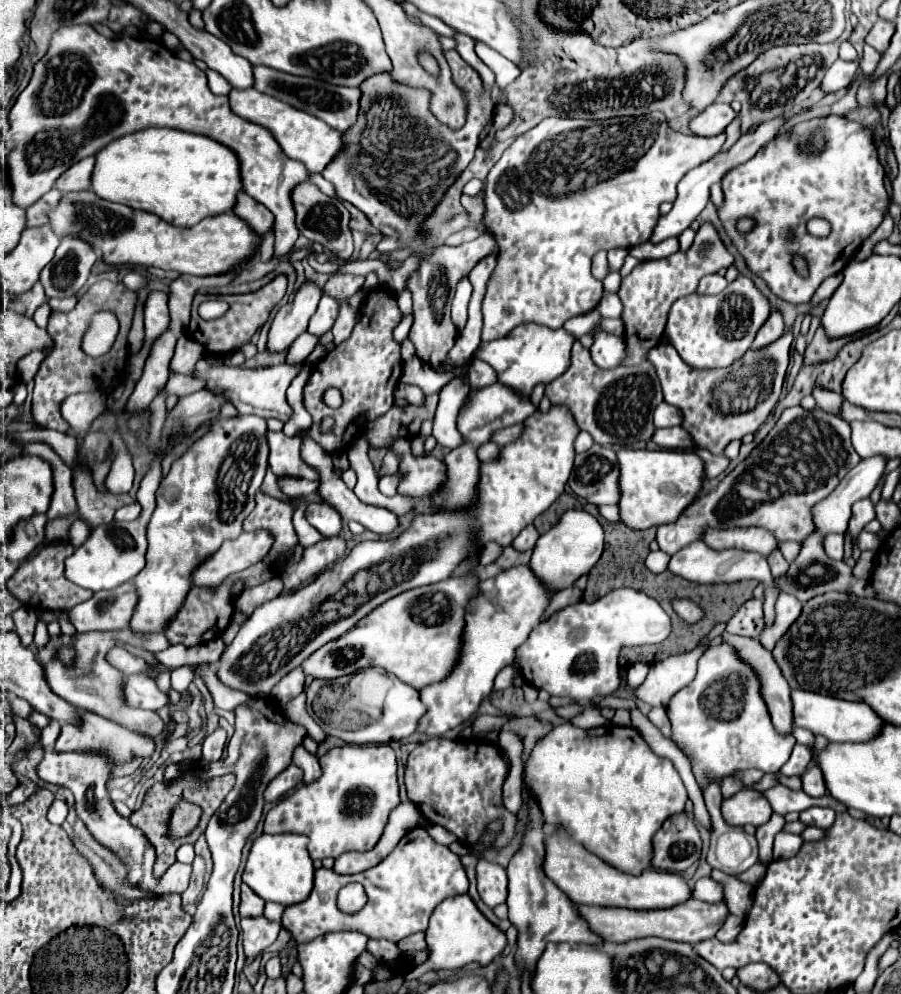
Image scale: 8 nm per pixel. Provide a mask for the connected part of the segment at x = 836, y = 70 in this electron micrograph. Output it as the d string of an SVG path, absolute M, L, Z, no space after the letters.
M834 61L832 67L826 71L822 83L820 83L820 89L824 95L830 95L830 93L838 93L842 89L846 89L850 85L850 81L854 79L858 71L858 63L856 61Z

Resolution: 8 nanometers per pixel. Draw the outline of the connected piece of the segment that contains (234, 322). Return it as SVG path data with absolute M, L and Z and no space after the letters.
M278 275L274 281L270 281L266 287L262 287L262 289L258 289L254 293L248 293L248 295L228 295L230 309L226 311L226 315L222 315L218 319L212 319L212 321L204 321L196 313L196 307L200 305L200 301L206 299L206 297L202 297L202 293L196 293L194 303L192 303L192 317L190 317L190 325L186 329L186 335L190 339L202 343L206 347L206 351L214 353L214 355L226 355L230 351L236 351L244 343L248 343L250 337L268 321L270 311L284 297L284 293L286 293L286 277Z

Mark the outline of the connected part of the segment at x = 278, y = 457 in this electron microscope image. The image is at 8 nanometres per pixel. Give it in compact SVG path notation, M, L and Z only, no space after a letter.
M268 431L268 447L270 447L270 469L276 477L300 477L300 479L316 479L316 471L304 463L302 459L302 441L304 437L286 437L284 433Z

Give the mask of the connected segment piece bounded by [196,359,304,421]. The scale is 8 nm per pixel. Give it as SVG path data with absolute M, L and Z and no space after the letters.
M204 359L196 365L198 377L208 381L210 389L216 389L230 397L234 407L240 411L240 415L258 415L258 417L276 417L282 421L288 421L292 415L290 405L286 403L286 389L292 383L292 379L302 371L302 363L282 363L278 367L266 367L266 369L246 369L246 367L212 367Z

